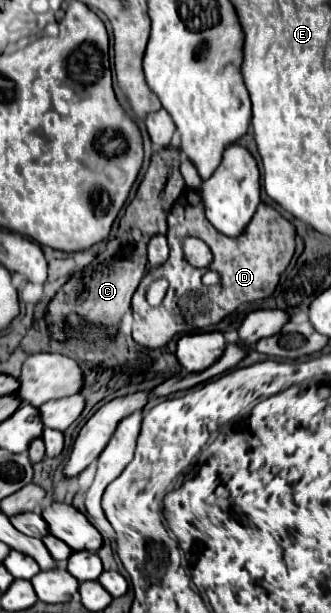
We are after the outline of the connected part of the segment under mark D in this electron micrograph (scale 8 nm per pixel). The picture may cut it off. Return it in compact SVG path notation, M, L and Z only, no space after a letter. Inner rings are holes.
M186 188L182 196L178 198L178 202L172 206L168 214L168 228L170 228L168 230L168 244L170 244L168 262L160 266L158 270L152 270L152 272L148 270L138 290L132 296L132 314L134 314L132 336L138 344L146 348L162 348L176 334L182 334L182 332L206 330L208 326L214 326L222 318L232 314L240 304L268 298L274 292L280 280L280 274L286 270L296 250L296 240L294 240L296 228L272 206L260 204L250 224L246 226L246 232L238 238L230 238L230 236L222 236L220 232L214 232L214 226L204 216L202 196L198 196L198 190L190 190L190 188ZM188 236L208 240L208 248L212 250L212 256L214 256L208 268L194 268L186 262L184 252L182 252L182 240ZM206 270L220 272L222 276L220 284L204 286L200 278L204 276ZM158 278L168 280L168 292L162 304L154 308L146 300L146 290Z

